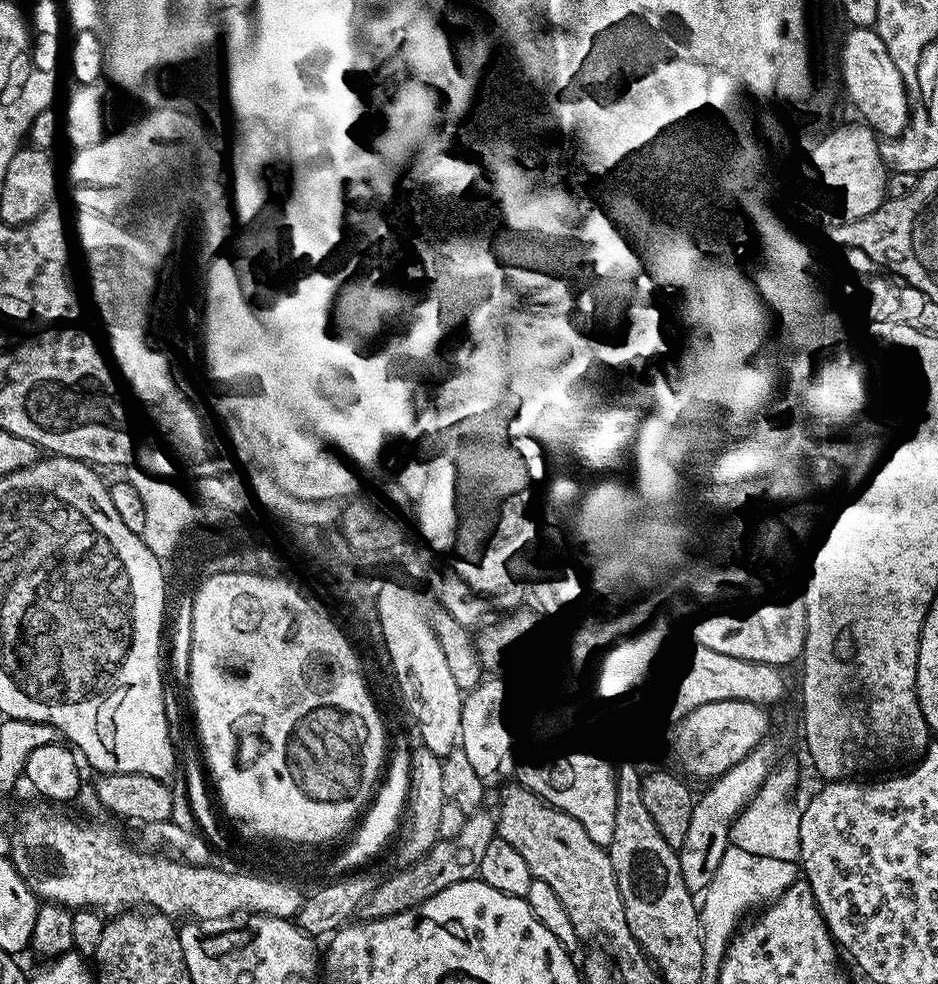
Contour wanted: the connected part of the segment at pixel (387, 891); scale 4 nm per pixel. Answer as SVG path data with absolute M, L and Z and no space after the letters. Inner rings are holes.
M477 810L467 817L462 832L453 840L439 839L431 851L423 857L421 862L397 871L397 876L383 880L368 900L365 901L362 912L367 919L381 920L387 916L394 916L411 908L417 908L423 900L434 898L446 886L454 886L463 880L475 880L479 877L482 858L486 855L486 846L497 839L495 815L488 810Z

